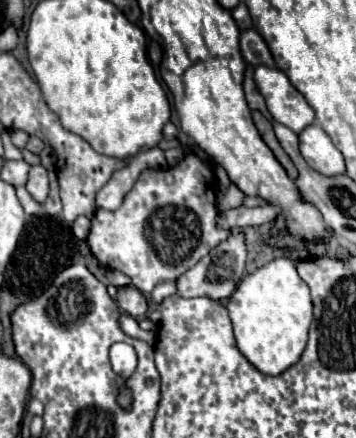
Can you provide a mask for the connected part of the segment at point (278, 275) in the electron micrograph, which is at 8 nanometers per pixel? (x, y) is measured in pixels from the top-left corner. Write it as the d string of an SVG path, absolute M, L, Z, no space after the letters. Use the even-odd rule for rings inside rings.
M274 259L272 263L256 269L226 303L234 337L240 353L264 375L280 375L290 365L298 363L308 343L308 329L313 322L313 304L308 285L298 277L290 259Z

